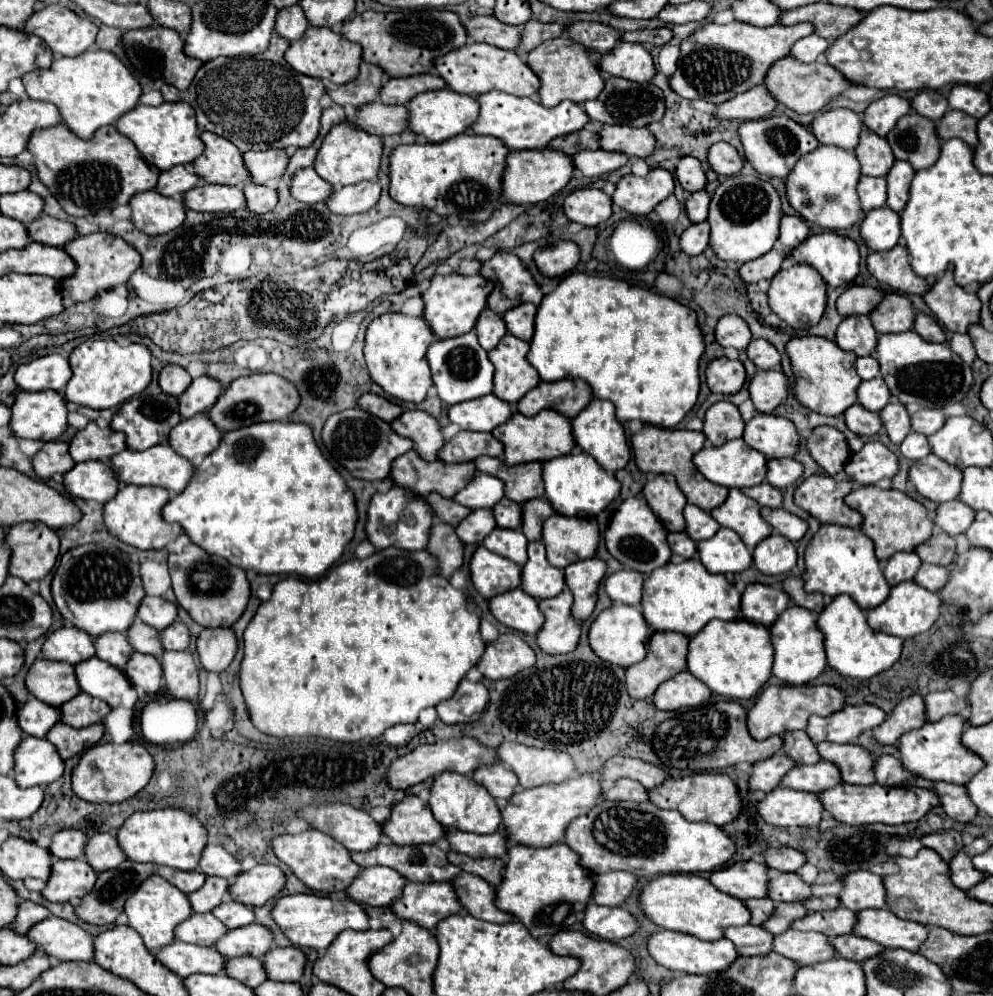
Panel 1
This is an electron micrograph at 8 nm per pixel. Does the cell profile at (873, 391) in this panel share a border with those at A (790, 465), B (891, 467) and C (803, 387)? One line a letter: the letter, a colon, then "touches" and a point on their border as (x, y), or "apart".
A: apart
B: apart
C: touches (856, 391)

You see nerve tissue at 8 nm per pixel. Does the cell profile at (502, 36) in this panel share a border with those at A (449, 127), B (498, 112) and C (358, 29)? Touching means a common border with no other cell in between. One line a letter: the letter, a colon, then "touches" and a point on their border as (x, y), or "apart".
A: apart
B: apart
C: touches (467, 31)

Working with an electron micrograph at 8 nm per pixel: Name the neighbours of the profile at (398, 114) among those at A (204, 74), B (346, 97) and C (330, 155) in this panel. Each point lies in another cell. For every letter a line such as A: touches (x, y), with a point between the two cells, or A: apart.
A: apart
B: touches (368, 103)
C: touches (364, 129)

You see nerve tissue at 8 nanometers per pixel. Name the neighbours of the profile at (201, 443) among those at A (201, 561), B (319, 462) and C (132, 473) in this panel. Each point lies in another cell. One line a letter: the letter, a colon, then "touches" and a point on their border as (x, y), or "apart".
A: apart
B: touches (217, 446)
C: touches (175, 452)

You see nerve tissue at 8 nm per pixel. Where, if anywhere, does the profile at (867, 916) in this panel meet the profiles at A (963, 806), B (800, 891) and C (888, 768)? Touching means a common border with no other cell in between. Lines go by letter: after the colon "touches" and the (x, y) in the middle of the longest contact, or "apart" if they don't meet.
A: apart
B: apart
C: apart

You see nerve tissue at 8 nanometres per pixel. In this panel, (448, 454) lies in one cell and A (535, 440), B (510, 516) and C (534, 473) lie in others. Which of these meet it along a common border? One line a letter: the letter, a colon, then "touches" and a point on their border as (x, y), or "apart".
A: touches (499, 441)
B: apart
C: touches (486, 455)

